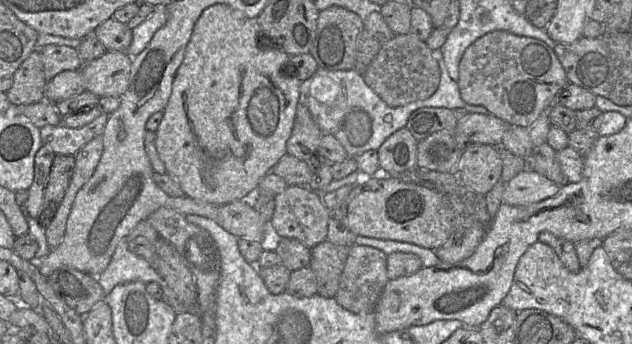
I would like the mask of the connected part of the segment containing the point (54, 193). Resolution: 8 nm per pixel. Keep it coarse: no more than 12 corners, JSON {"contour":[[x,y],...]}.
{"contour":[[75,155],[53,158],[36,218],[52,221],[74,171]]}

